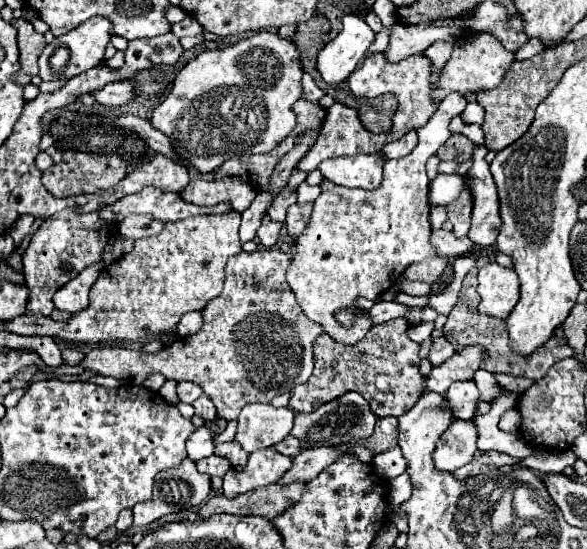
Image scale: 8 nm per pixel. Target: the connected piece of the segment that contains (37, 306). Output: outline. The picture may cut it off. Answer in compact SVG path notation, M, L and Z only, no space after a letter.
M67 208L63 212L53 214L51 218L43 220L43 224L31 236L31 240L23 252L25 286L29 288L29 300L27 300L25 312L49 316L53 312L51 296L55 294L55 290L61 288L71 278L75 278L89 264L95 264L101 260L103 246L111 232L115 232L115 226L103 222L95 212L77 214L75 210Z

